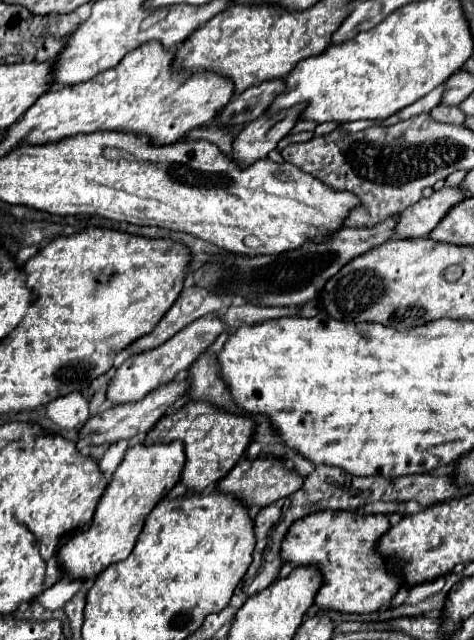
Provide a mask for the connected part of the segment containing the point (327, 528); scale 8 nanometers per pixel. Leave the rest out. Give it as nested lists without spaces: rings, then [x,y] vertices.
[[[317,511],[299,521],[295,521],[283,541],[281,557],[283,561],[295,561],[295,565],[319,565],[323,573],[323,587],[319,589],[315,603],[321,609],[337,609],[343,613],[373,613],[383,605],[389,605],[397,591],[403,587],[403,581],[387,571],[383,555],[377,553],[379,539],[389,531],[387,515],[365,515],[357,511]]]

